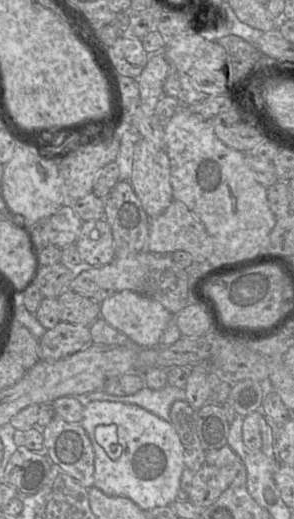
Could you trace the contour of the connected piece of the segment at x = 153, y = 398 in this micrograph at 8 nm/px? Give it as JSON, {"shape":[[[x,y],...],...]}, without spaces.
{"shape":[[[165,386],[159,390],[142,388],[137,393],[127,396],[117,396],[96,391],[76,396],[84,405],[93,401],[111,401],[140,406],[155,416],[168,421],[170,409],[175,401],[185,401],[184,388]]]}

